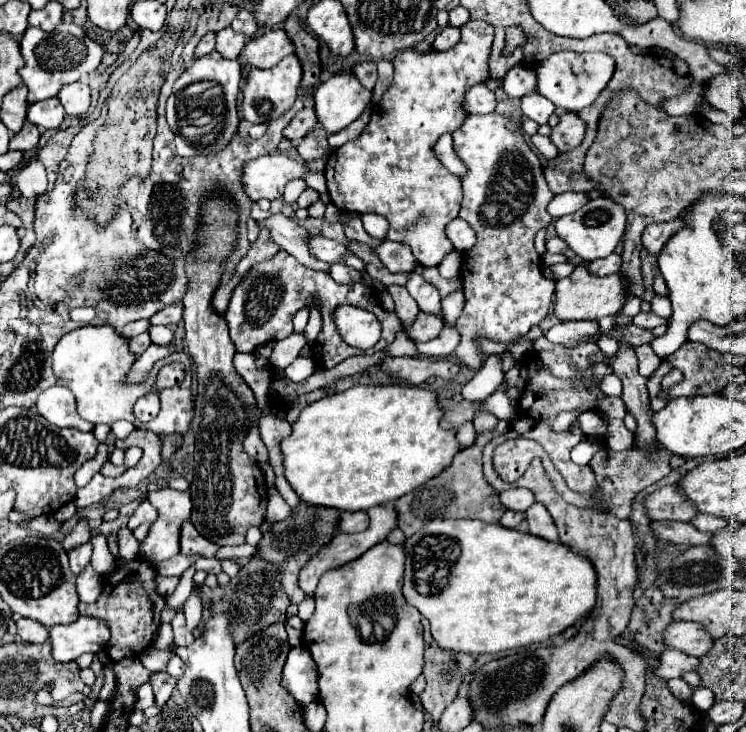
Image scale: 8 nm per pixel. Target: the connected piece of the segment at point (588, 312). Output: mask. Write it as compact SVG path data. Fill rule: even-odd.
M579 265L569 277L555 283L555 315L559 317L559 321L599 321L601 317L615 315L623 305L625 285L621 285L617 273L607 277L593 277L585 269L585 265Z

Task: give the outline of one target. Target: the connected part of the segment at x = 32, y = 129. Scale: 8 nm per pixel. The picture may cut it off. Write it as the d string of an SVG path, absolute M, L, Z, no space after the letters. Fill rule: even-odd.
M25 121L23 129L17 135L13 135L13 139L9 141L9 149L13 149L13 151L29 151L29 149L33 149L37 145L39 135L41 135L39 129L33 123Z

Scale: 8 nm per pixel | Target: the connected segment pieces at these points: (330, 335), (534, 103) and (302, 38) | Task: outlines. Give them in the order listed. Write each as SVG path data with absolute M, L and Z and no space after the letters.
M279 251L273 259L255 265L253 271L249 271L243 281L237 285L237 289L233 291L231 303L225 311L225 321L229 327L229 335L231 341L237 349L237 353L253 353L259 345L265 345L269 341L279 341L281 337L287 337L293 331L293 315L303 307L305 301L319 301L321 309L323 309L323 329L313 345L313 359L323 367L323 369L333 369L335 365L339 365L343 359L353 357L353 355L373 355L381 349L385 349L389 343L393 343L395 333L401 327L399 319L395 317L395 313L385 313L385 321L381 321L381 339L369 351L363 349L355 349L351 345L347 345L339 335L337 335L337 327L331 321L333 313L339 305L355 305L367 311L377 311L378 304L376 290L363 285L363 283L353 283L353 285L341 285L335 283L333 277L329 277L329 273L323 271L315 271L311 267L301 265L297 259L293 259L289 253Z
M531 93L531 95L521 97L521 109L529 119L543 125L543 123L547 123L549 115L555 111L555 105L549 99L545 99L543 95Z
M291 13L285 19L283 29L289 35L289 39L293 41L295 57L301 61L301 67L303 67L301 85L303 87L315 87L319 83L319 73L321 73L319 55L317 55L317 51L319 51L317 39L313 35L309 35L307 31L303 31L303 27L299 25L299 19L297 19L295 13Z

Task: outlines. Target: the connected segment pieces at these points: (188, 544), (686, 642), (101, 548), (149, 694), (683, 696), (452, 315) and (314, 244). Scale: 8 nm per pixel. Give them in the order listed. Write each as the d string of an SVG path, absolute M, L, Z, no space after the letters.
M183 521L181 525L181 553L201 553L203 557L213 557L219 549L211 541L207 541L199 531L193 527L191 521Z
M673 621L663 631L663 643L685 655L701 657L701 653L709 651L709 645L713 643L713 639L705 633L705 629L701 629L701 625Z
M95 535L91 539L91 543L93 543L91 565L101 577L107 577L108 573L113 569L113 565L115 565L113 553L107 547L107 539L103 535Z
M149 683L141 685L141 691L137 691L137 709L147 709L155 703L155 697L153 697L153 689Z
M673 679L667 683L671 693L677 695L681 701L691 701L691 695L693 695L693 687L689 687L683 679Z
M455 291L455 293L449 293L447 297L441 299L441 307L443 307L443 319L449 327L455 327L457 317L461 315L463 311L463 303L465 303L465 297L461 291Z
M309 235L307 237L307 247L311 257L325 261L325 263L345 263L351 265L357 271L365 271L365 263L357 257L357 255L347 255L347 247L343 247L341 243L327 239L323 235Z

